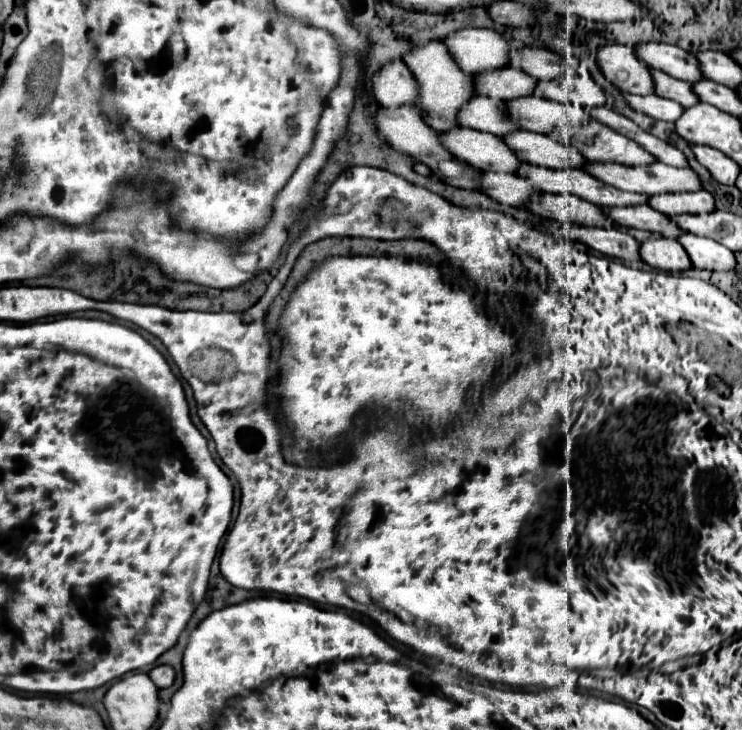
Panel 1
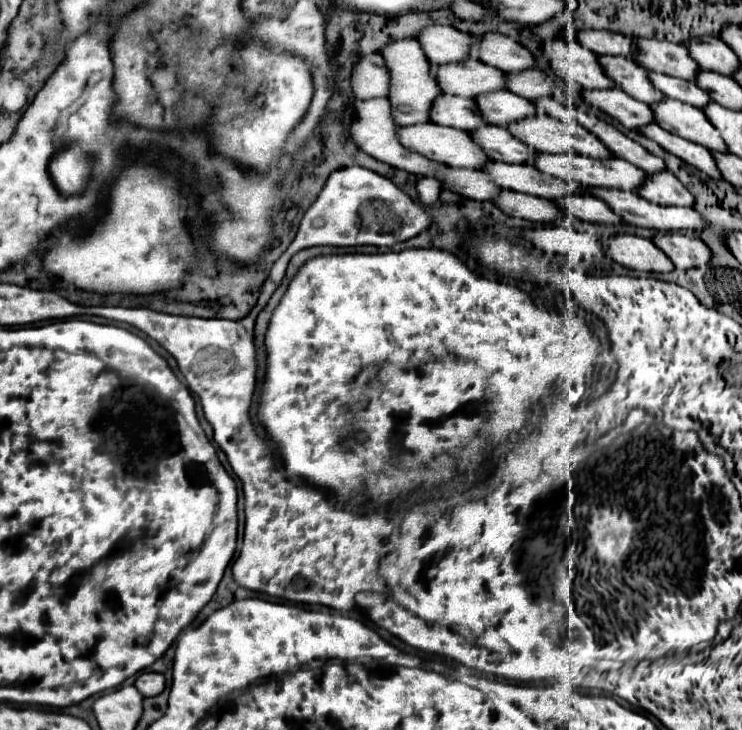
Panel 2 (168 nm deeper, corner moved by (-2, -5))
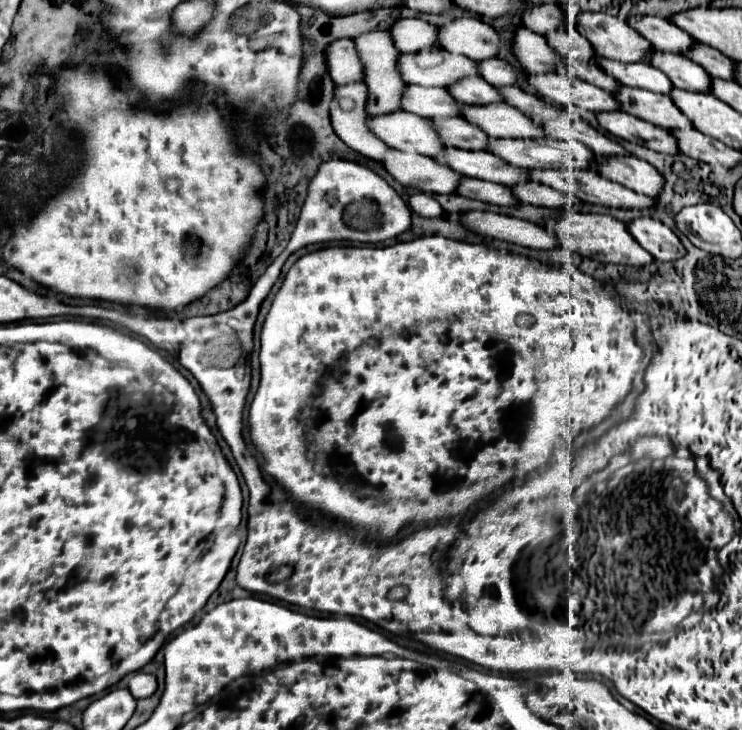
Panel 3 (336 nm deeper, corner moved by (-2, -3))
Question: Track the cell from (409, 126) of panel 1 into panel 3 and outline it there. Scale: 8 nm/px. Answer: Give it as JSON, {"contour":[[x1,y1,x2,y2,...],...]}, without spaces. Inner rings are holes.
{"contour":[[363,82,337,86,331,106,331,124,335,128,335,134,339,134,339,138,349,148,353,148,355,152,367,158,383,160,389,148,367,126,369,120,369,114,365,110,367,98,369,98,369,90]]}

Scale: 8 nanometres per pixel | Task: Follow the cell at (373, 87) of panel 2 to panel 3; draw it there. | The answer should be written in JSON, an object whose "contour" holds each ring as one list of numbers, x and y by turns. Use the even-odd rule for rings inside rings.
{"contour":[[335,40,327,46,325,56,335,84,355,84,365,80,361,58,353,40]]}

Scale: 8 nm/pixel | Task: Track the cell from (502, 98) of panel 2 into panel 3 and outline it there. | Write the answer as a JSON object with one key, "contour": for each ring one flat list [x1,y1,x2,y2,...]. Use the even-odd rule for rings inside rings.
{"contour":[[479,76,463,78,461,82,449,88,449,94,469,106,489,106,489,104,497,104,503,100,499,90,491,86,489,82,483,82,483,78]]}

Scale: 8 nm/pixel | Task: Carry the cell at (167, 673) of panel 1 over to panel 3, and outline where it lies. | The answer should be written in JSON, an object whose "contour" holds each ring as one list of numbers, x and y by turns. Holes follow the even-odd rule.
{"contour":[[137,672,131,680,129,680,129,690,135,698,149,698,155,690,157,690,157,678,153,674,145,674,145,672]]}

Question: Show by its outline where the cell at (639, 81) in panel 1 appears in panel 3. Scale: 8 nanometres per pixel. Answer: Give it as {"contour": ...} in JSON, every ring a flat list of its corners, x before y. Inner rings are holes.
{"contour":[[519,28,515,34,513,50,515,50,521,66,529,74,547,74,547,72,559,70,561,56,549,46,545,36,535,34,533,30]]}

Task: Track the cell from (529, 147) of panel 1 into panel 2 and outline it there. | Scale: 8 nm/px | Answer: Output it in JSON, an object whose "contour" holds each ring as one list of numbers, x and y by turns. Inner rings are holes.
{"contour":[[483,124,481,128,475,128,469,132,469,136,491,156,495,162,509,162,509,164,525,164,529,156,535,154,533,148,527,144,515,140,505,128,493,126,493,124]]}

